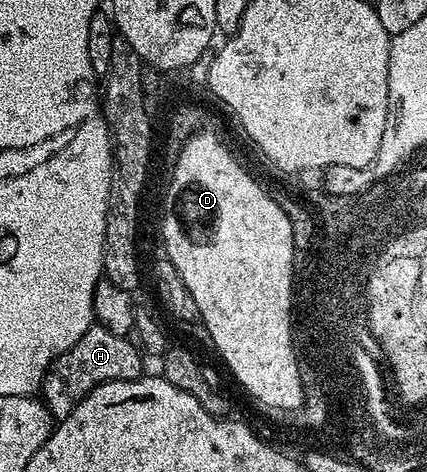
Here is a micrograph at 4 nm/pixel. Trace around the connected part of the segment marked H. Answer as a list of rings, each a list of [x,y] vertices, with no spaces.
[[[92,324],[91,329],[47,369],[41,386],[41,400],[52,418],[68,417],[97,386],[110,381],[135,381],[144,376],[143,360],[145,357],[140,346],[130,336],[113,335],[113,331]]]

